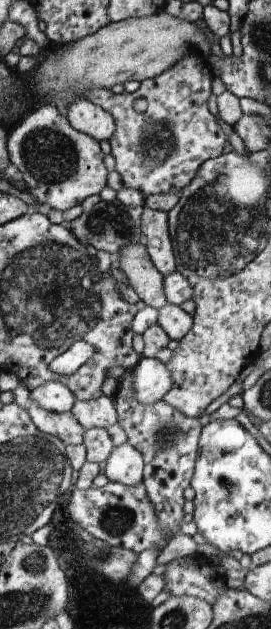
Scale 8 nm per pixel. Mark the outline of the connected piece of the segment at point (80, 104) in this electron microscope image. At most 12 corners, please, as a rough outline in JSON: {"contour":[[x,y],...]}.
{"contour":[[86,98],[68,106],[69,124],[93,140],[115,134],[113,116]]}

